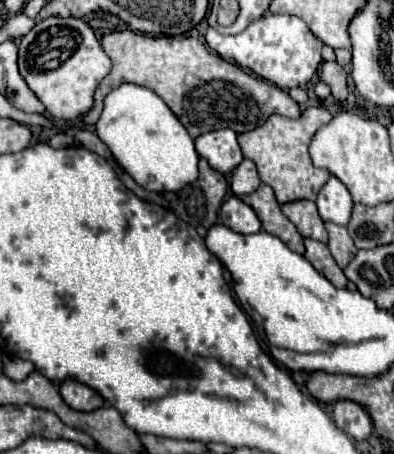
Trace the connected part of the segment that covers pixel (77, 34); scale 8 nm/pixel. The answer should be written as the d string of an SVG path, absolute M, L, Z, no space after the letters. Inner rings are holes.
M50 16L22 36L18 48L18 66L22 78L46 106L46 110L58 120L74 120L84 116L92 108L92 96L98 82L112 68L112 62L100 48L94 30L82 18Z

